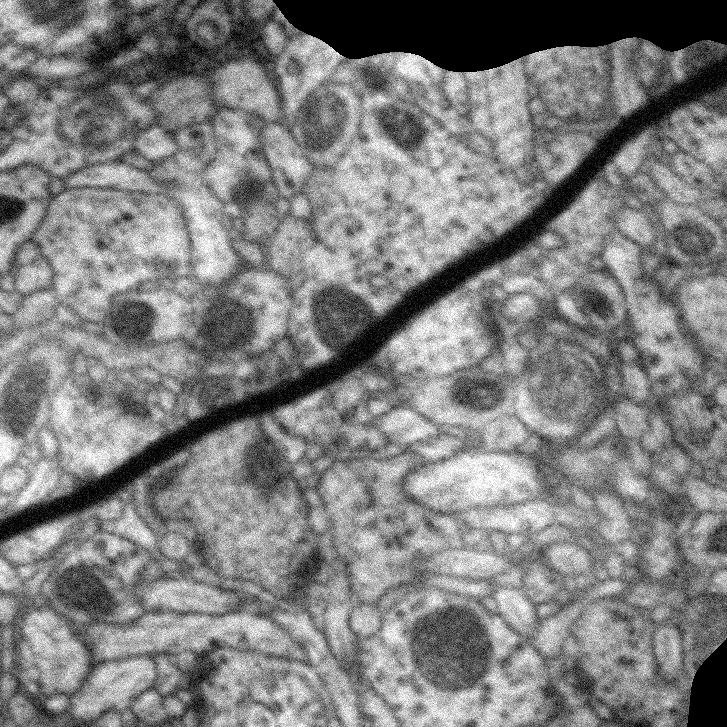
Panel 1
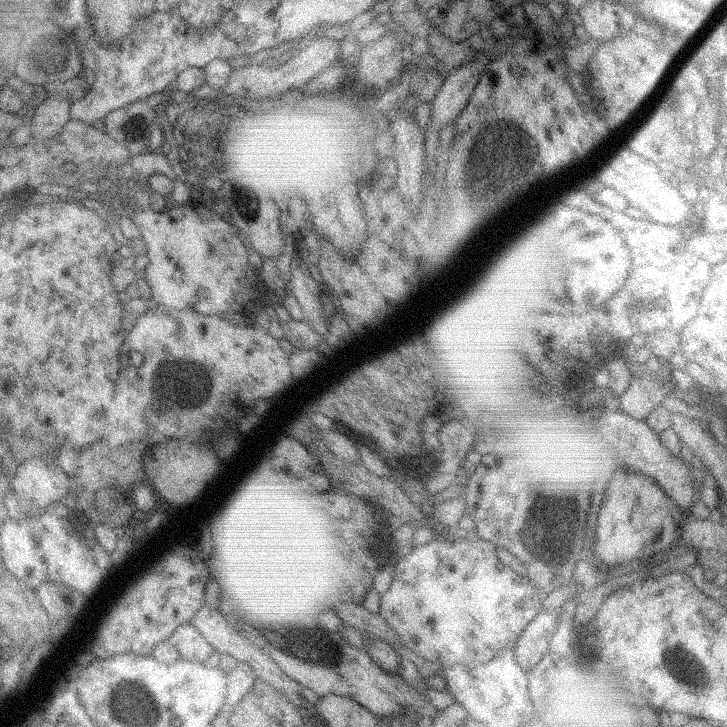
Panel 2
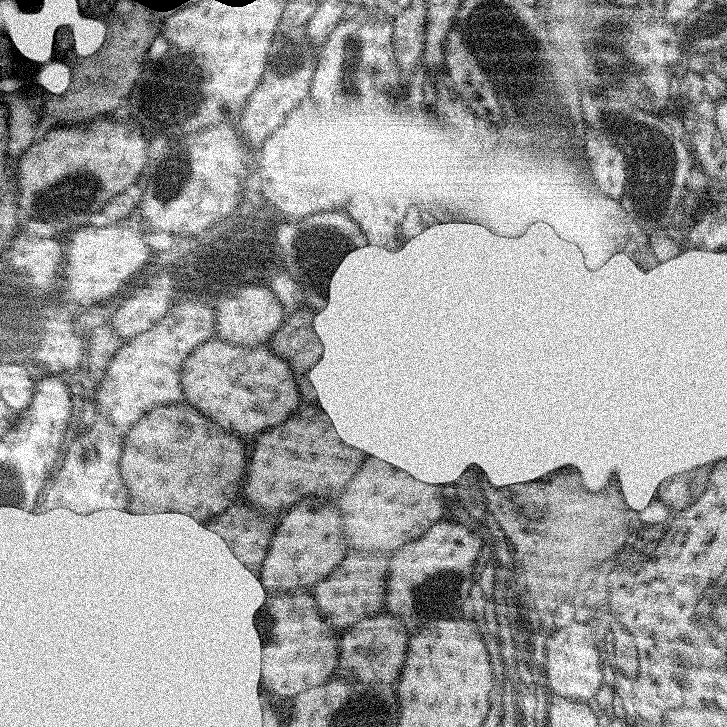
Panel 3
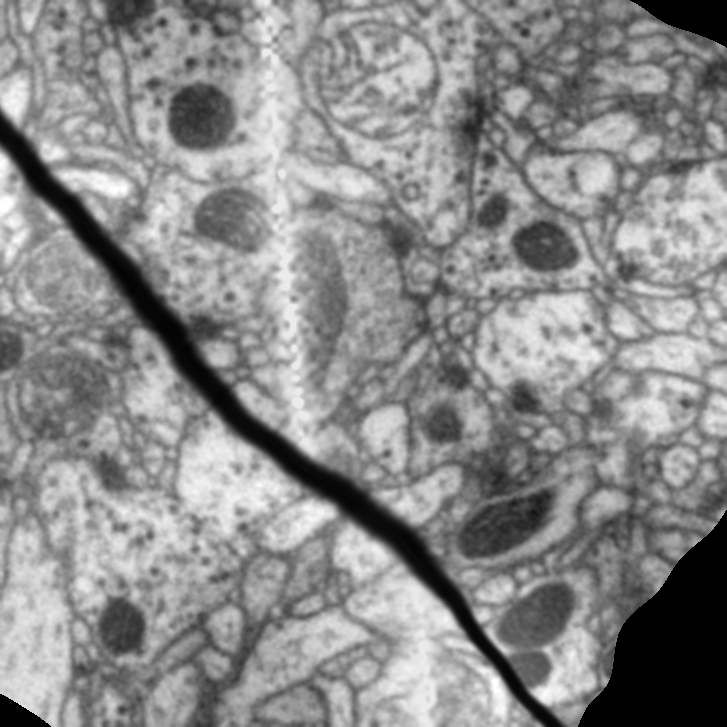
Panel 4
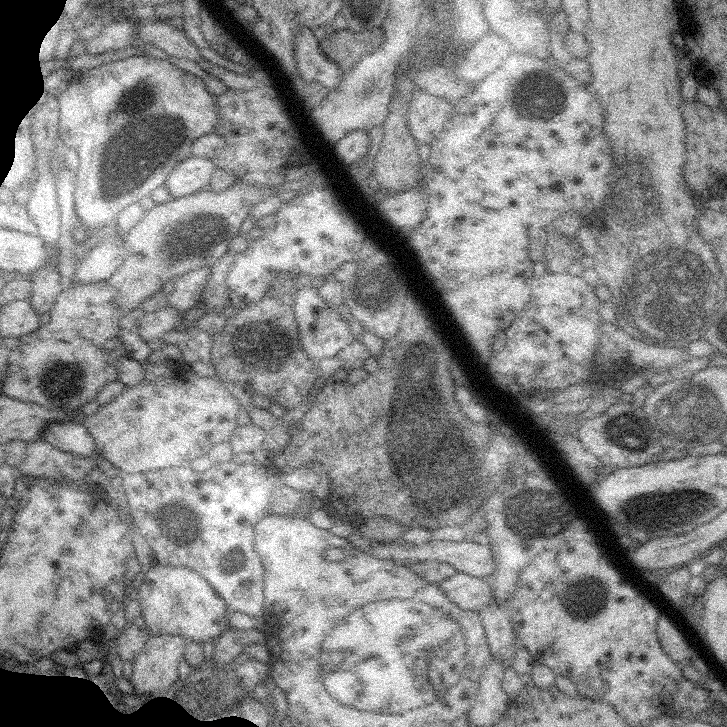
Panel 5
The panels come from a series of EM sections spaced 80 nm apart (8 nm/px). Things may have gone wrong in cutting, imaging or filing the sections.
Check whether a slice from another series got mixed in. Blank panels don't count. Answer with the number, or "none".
3

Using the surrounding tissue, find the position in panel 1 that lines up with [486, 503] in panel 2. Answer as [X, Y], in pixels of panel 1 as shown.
[117, 545]

